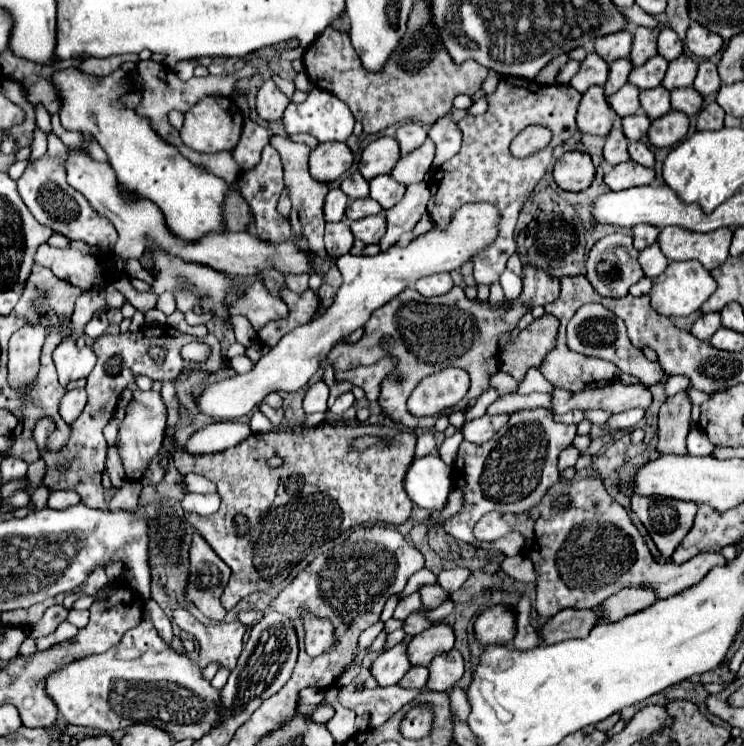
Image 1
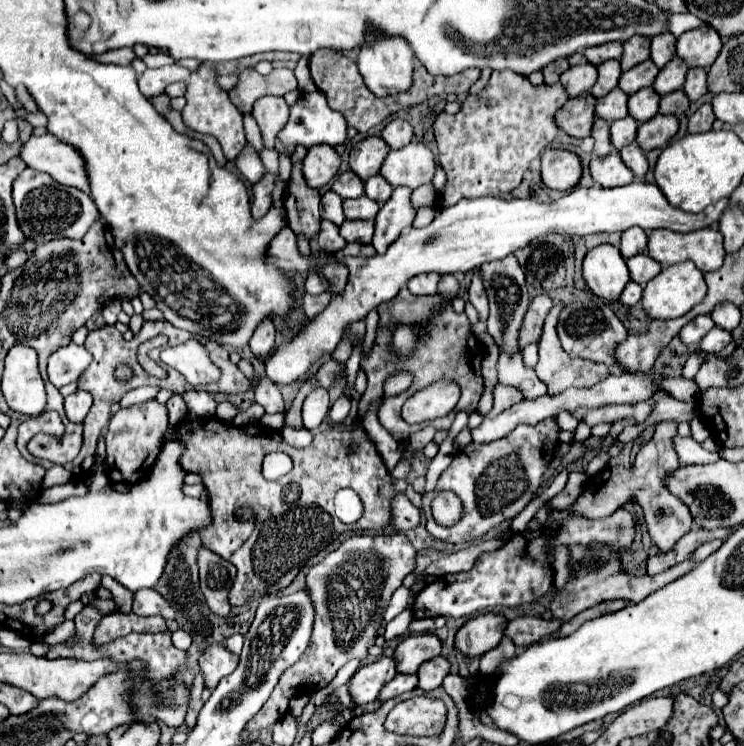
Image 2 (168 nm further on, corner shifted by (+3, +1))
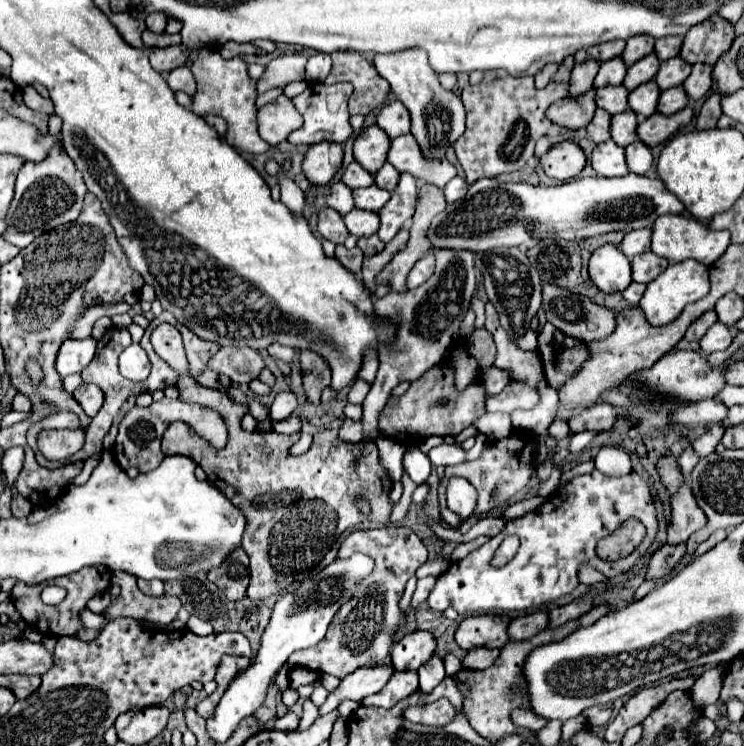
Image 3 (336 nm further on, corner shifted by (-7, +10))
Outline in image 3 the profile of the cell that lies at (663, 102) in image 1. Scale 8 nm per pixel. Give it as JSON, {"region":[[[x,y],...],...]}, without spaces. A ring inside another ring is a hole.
{"region":[[[647,81],[633,89],[629,93],[629,107],[639,115],[639,117],[649,117],[657,111],[657,101],[659,101],[661,89],[657,87],[655,81]]]}

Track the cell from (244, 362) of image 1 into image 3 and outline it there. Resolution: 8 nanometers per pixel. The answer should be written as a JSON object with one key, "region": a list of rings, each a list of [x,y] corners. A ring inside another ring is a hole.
{"region":[[[279,391],[273,405],[271,405],[271,417],[273,417],[273,421],[287,419],[295,409],[297,409],[295,395],[291,391]]]}

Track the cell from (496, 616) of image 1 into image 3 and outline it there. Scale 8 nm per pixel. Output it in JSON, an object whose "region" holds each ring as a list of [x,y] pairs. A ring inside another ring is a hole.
{"region":[[[475,615],[467,617],[459,623],[455,641],[461,649],[471,651],[477,647],[487,649],[501,649],[509,637],[507,637],[507,625],[509,617],[505,615]]]}

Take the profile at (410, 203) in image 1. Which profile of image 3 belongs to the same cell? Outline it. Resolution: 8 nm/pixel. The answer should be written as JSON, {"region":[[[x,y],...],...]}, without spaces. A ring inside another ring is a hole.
{"region":[[[403,173],[391,199],[379,211],[379,217],[381,217],[381,229],[377,233],[379,239],[389,243],[399,233],[403,223],[413,217],[415,203],[417,203],[417,181],[415,177]]]}

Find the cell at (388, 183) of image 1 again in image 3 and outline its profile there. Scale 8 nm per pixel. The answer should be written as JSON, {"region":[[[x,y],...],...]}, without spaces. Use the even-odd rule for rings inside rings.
{"region":[[[385,163],[385,165],[375,173],[375,185],[381,187],[381,189],[385,189],[385,191],[389,191],[389,193],[395,191],[397,183],[399,183],[399,173],[397,173],[397,169],[391,167],[389,163]]]}

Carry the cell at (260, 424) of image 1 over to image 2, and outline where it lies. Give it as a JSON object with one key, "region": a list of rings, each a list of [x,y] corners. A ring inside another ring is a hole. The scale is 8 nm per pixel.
{"region":[[[283,428],[281,434],[283,434],[283,440],[293,448],[307,448],[311,444],[311,440],[313,440],[313,436],[311,436],[311,432],[307,428],[301,428],[301,430]]]}

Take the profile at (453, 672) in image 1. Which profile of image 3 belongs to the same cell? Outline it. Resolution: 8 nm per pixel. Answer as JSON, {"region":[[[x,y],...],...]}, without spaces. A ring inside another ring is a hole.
{"region":[[[433,655],[425,665],[419,667],[419,689],[423,693],[433,691],[445,679],[445,661],[439,655]]]}

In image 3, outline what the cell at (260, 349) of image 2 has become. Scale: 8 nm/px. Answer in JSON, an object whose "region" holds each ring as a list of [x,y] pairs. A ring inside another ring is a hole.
{"region":[[[271,343],[271,345],[267,347],[267,351],[269,351],[271,357],[281,359],[281,361],[285,361],[285,363],[291,363],[293,353],[295,353],[295,349],[291,349],[291,347],[287,347],[287,345],[279,345],[279,343]]]}

